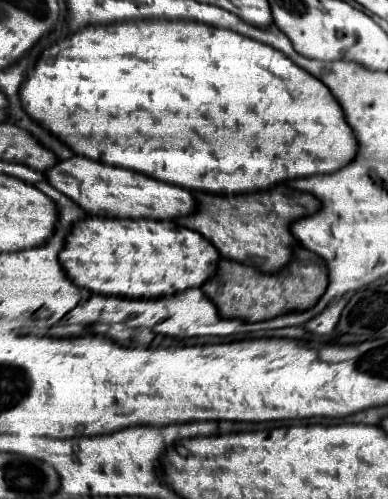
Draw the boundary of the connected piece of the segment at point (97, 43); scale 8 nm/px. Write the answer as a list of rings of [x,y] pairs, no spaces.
[[[120,21],[112,25],[98,25],[98,27],[86,27],[80,33],[70,35],[68,39],[62,39],[60,43],[52,45],[44,51],[44,55],[38,59],[34,69],[30,71],[26,83],[20,89],[24,111],[40,123],[44,129],[48,129],[52,135],[60,137],[74,153],[90,157],[94,161],[104,161],[108,165],[120,165],[124,169],[132,169],[138,173],[144,173],[148,177],[192,189],[212,195],[228,195],[228,193],[256,193],[270,189],[278,183],[302,179],[308,175],[326,175],[336,173],[342,169],[342,165],[348,165],[352,157],[356,157],[360,143],[356,139],[354,129],[348,125],[344,109],[340,109],[340,103],[332,97],[330,89],[316,77],[312,77],[308,71],[300,69],[296,63],[288,61],[284,53],[272,49],[270,45],[258,43],[250,37],[244,37],[240,33],[218,29],[200,21]]]

